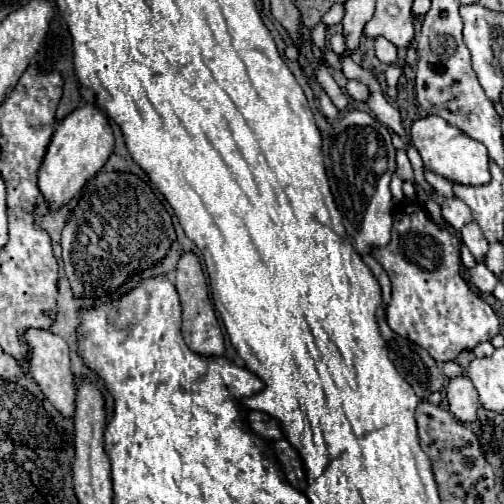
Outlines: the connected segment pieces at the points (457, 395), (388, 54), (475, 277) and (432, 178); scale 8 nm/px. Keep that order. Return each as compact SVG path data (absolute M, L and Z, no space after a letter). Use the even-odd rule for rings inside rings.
M456 376L456 380L450 380L446 386L446 396L450 404L450 412L460 422L474 422L476 410L480 408L476 388L472 388L472 380L468 376Z
M378 36L376 40L374 40L374 48L376 48L376 56L378 56L378 60L380 62L384 62L384 64L394 64L396 60L398 60L398 50L396 50L396 46L390 42L390 40L386 40L384 36Z
M476 264L470 270L470 280L480 292L486 292L486 294L490 294L494 290L494 286L498 284L498 276L494 272L490 272L484 264Z
M424 168L424 178L426 178L426 182L434 188L434 192L436 192L438 196L454 196L450 182L444 180L442 176L436 176L430 168Z

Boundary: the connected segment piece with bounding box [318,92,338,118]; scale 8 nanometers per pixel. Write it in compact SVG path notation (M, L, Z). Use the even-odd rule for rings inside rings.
M320 92L318 100L320 100L320 110L324 112L324 116L326 116L326 118L334 118L334 116L338 114L336 106L330 102L330 98L328 98L328 94L326 94L326 92Z

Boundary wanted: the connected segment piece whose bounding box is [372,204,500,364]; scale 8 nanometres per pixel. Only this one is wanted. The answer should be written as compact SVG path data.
M404 204L398 208L392 224L392 240L384 248L376 246L372 256L382 264L392 282L392 300L386 308L388 326L396 334L422 346L438 364L454 360L458 352L474 350L480 342L488 342L498 334L498 316L490 304L484 302L460 276L460 238L454 232L434 224L422 208L414 204Z

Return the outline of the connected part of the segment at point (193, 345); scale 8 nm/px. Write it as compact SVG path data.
M184 252L176 266L176 290L180 294L182 302L182 336L188 348L196 354L206 356L222 356L224 354L224 336L218 324L218 318L214 314L212 302L208 298L208 284L200 266L200 260L194 252Z

